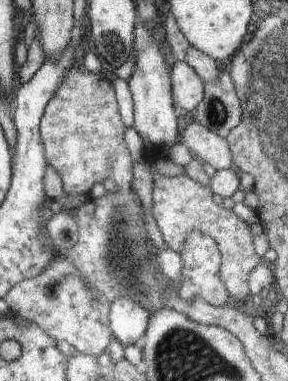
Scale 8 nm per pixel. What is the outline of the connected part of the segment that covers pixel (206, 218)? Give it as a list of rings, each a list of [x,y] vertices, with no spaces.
[[[154,172],[152,191],[152,215],[168,247],[171,247],[176,254],[182,252],[182,246],[192,230],[214,238],[222,258],[220,280],[226,286],[230,302],[242,302],[250,293],[249,275],[262,260],[254,249],[253,236],[248,230],[248,224],[242,218],[238,218],[232,210],[218,206],[212,199],[211,190],[186,174],[168,178],[166,175]]]

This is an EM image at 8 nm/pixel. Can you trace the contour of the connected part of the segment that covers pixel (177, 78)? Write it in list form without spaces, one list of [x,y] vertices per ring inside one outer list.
[[[176,62],[170,69],[174,107],[192,112],[204,98],[204,82],[186,62]]]

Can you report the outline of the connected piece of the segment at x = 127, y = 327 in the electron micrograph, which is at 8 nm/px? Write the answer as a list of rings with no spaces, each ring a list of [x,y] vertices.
[[[120,296],[111,303],[109,311],[110,331],[125,347],[144,338],[151,314],[130,296]]]

